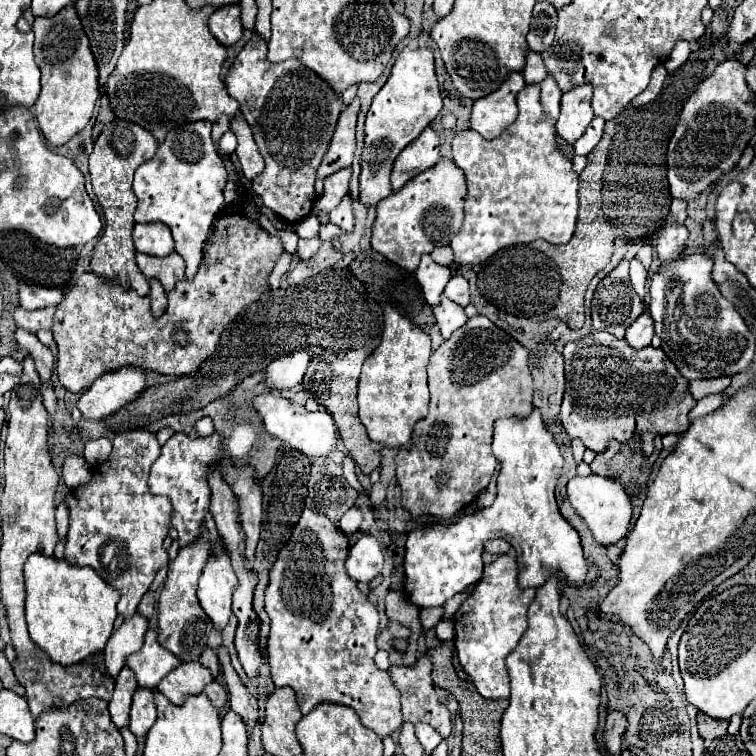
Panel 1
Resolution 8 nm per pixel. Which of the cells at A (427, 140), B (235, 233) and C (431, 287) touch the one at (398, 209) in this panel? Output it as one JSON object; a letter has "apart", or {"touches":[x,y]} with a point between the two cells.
{"A":{"touches":[418,174]},"B":"apart","C":{"touches":[420,260]}}

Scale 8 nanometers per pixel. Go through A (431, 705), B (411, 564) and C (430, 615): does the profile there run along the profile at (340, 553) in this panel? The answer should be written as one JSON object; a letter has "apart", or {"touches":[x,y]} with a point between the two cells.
{"A":{"touches":[400,694]},"B":"apart","C":"apart"}

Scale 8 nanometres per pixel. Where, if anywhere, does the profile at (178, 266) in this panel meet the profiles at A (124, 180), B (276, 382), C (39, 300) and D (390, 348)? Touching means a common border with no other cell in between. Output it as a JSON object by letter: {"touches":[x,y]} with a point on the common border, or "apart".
{"A":{"touches":[138,267]},"B":"apart","C":"apart","D":"apart"}

